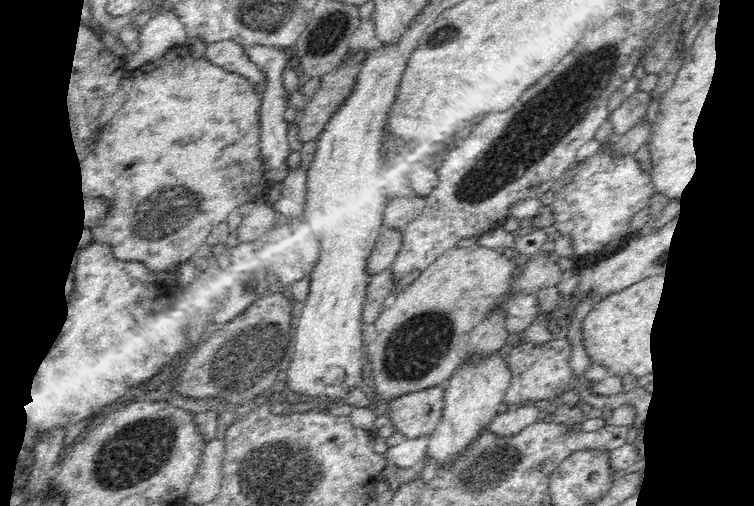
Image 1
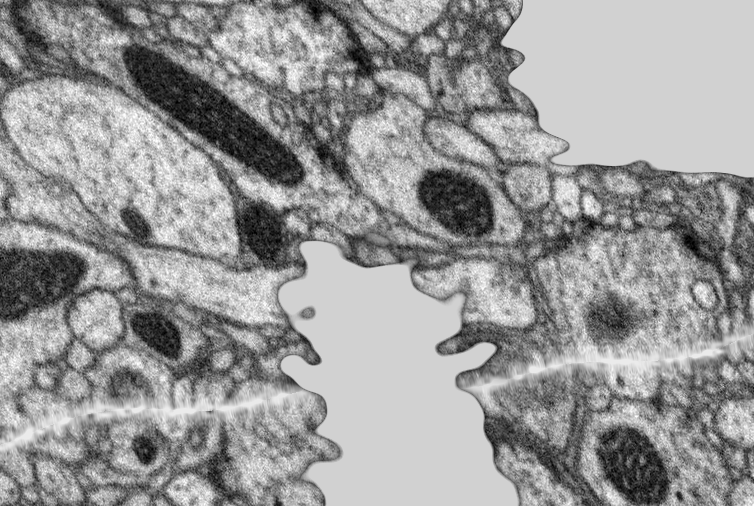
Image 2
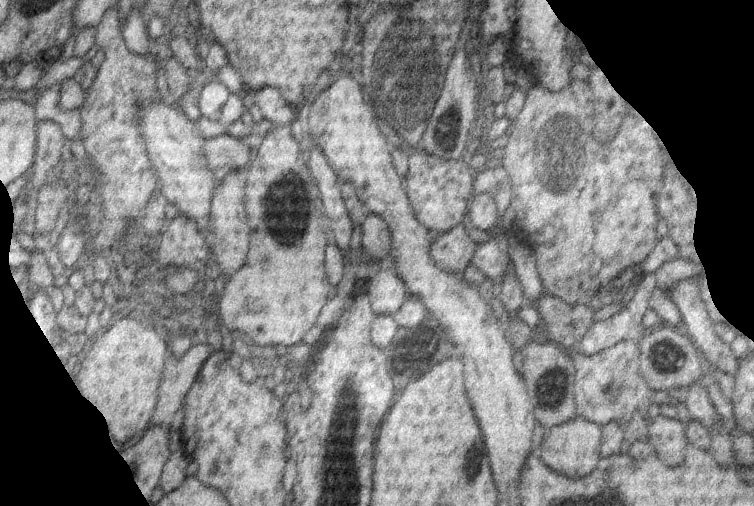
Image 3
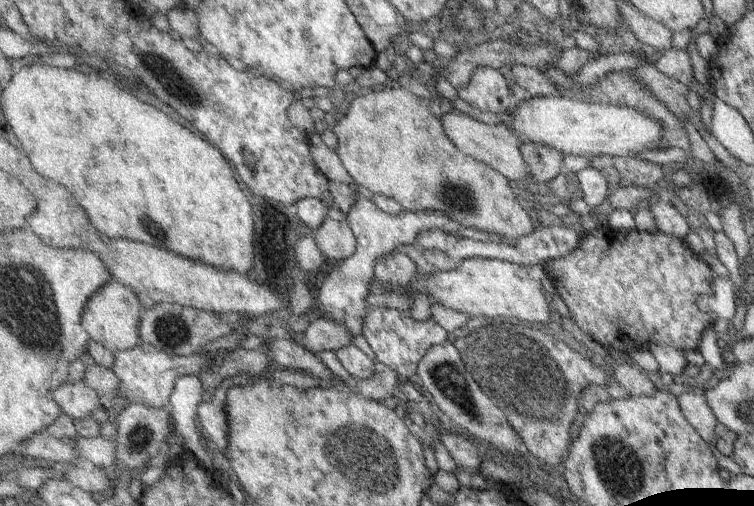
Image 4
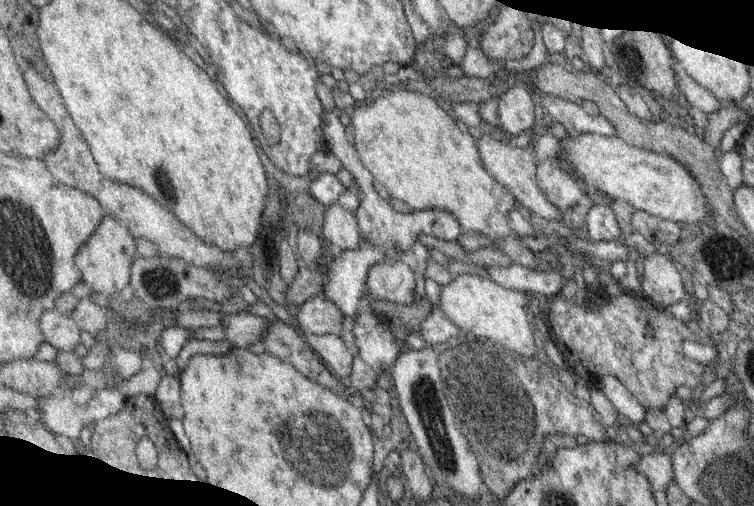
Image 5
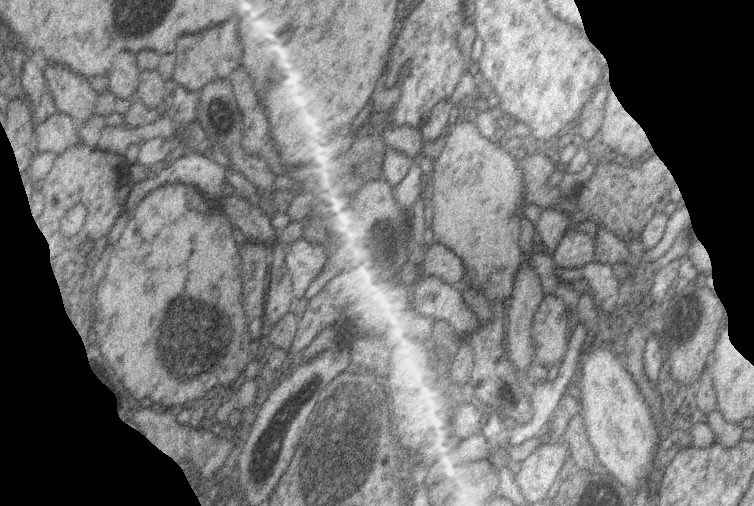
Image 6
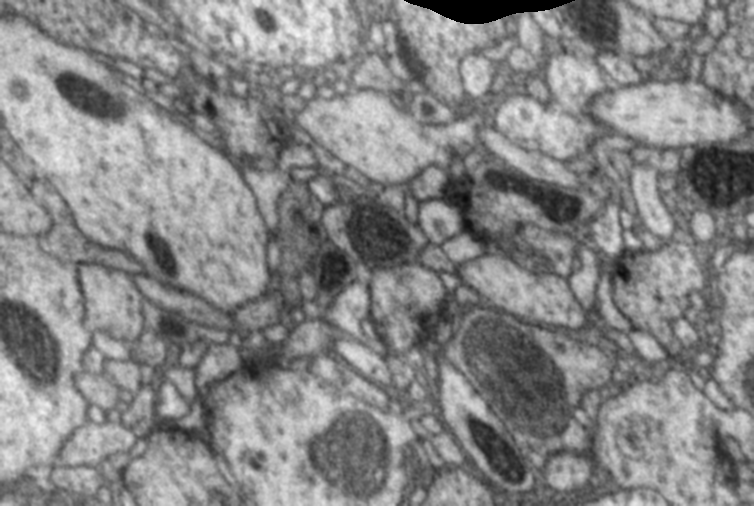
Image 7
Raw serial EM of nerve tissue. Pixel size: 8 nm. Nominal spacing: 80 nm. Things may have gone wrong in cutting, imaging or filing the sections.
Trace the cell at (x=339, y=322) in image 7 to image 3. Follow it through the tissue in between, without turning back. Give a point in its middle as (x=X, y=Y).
(x=490, y=255)

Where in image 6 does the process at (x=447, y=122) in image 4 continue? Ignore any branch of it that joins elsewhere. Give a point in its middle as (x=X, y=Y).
(x=528, y=293)

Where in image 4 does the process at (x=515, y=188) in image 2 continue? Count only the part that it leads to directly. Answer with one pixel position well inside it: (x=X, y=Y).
(x=543, y=164)

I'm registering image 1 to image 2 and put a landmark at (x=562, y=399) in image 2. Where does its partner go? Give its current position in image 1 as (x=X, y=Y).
(x=208, y=396)

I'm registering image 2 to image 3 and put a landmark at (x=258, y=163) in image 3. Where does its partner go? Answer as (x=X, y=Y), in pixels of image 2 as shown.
(x=507, y=200)

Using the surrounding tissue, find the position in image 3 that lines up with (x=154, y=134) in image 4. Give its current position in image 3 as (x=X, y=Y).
(x=393, y=505)

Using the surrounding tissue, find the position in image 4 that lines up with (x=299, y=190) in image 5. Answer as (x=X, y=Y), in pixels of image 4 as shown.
(x=287, y=208)

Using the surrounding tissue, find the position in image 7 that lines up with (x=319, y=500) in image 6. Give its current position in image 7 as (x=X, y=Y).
(x=559, y=420)

